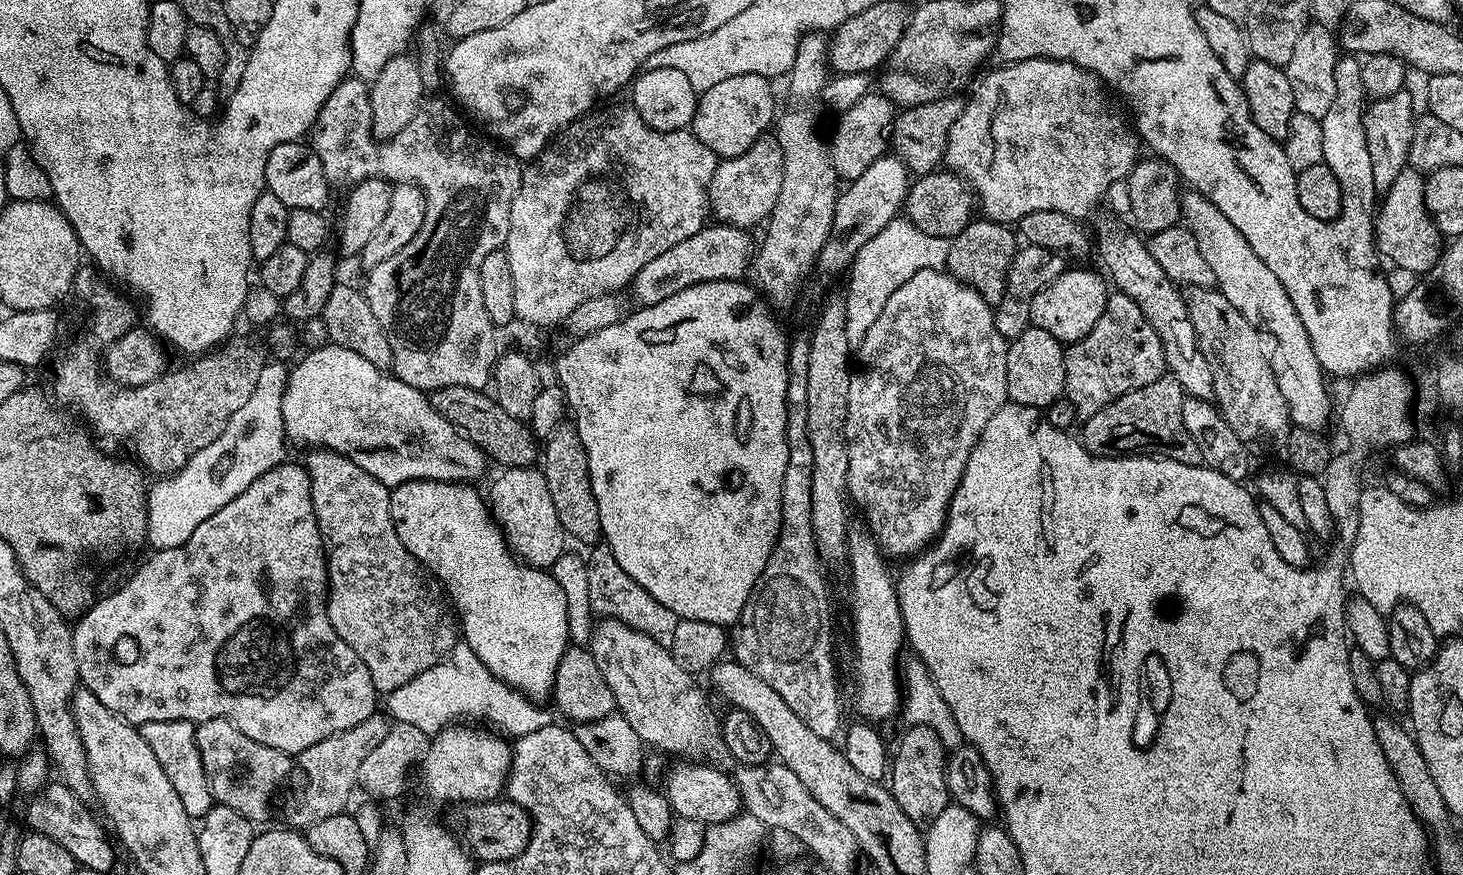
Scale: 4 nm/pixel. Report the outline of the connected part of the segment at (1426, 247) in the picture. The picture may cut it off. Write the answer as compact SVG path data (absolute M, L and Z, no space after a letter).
M1409 166L1394 178L1394 186L1383 193L1374 216L1374 248L1391 267L1410 270L1417 274L1429 272L1442 251L1442 237L1428 216L1424 205L1425 177Z

